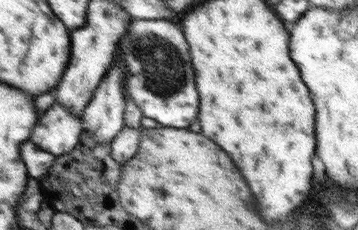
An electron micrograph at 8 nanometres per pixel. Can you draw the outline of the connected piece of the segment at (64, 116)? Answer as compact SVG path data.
M53 102L37 120L28 140L54 156L63 155L79 143L83 125L71 110L59 102Z

